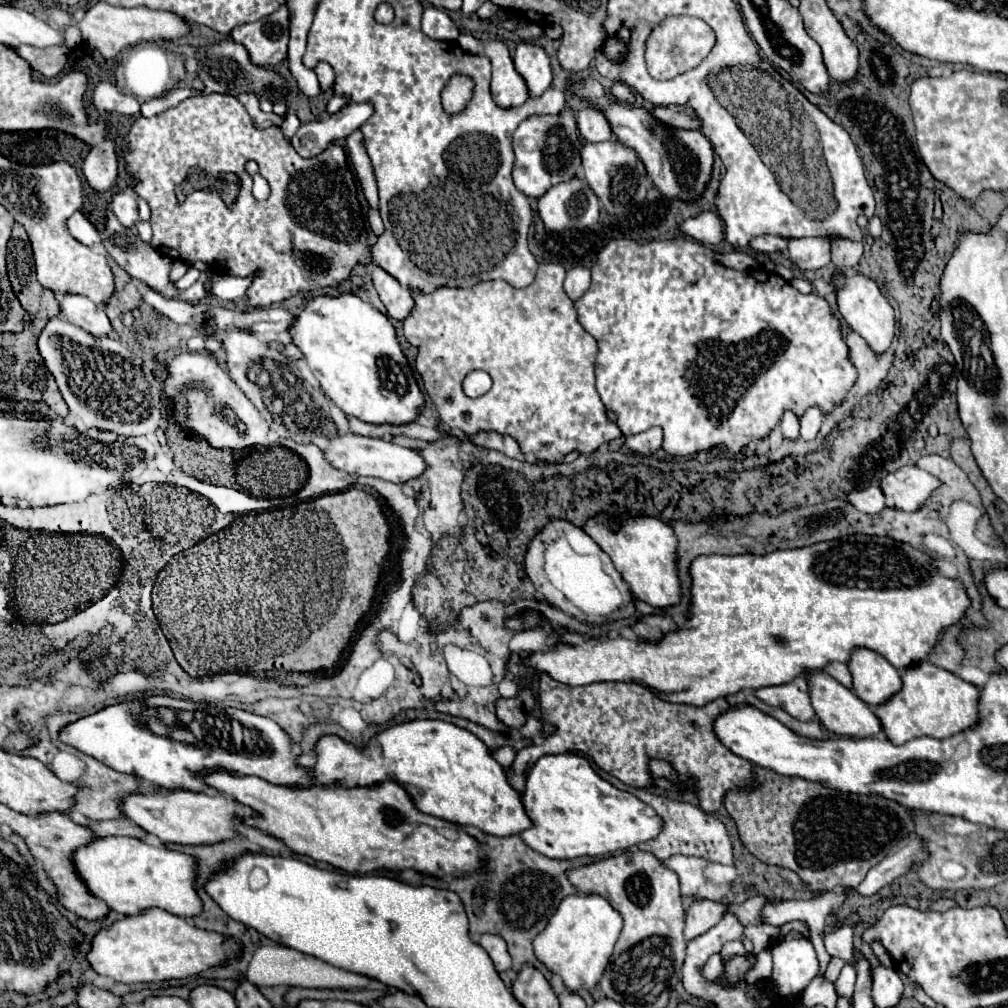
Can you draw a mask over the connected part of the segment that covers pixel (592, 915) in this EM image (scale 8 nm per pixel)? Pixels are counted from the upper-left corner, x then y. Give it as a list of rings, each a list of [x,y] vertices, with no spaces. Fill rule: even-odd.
[[[570,895],[566,897],[556,913],[550,917],[546,929],[538,933],[534,945],[534,953],[544,967],[562,977],[564,985],[576,993],[580,989],[594,989],[610,961],[614,943],[622,931],[620,913],[600,895]]]

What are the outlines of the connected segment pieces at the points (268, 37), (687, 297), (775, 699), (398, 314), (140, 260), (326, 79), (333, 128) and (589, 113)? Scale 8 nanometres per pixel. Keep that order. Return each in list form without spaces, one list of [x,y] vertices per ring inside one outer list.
[[[282,5],[272,15],[232,29],[232,39],[242,43],[252,61],[264,67],[276,67],[288,51],[288,7]]]
[[[612,239],[600,253],[598,261],[592,267],[592,285],[584,293],[582,299],[576,303],[578,321],[582,327],[598,341],[598,355],[596,355],[596,389],[602,397],[606,409],[612,409],[618,415],[616,425],[620,427],[622,435],[636,435],[648,431],[652,427],[664,429],[662,449],[672,457],[686,457],[696,455],[698,451],[710,451],[722,447],[726,451],[738,453],[748,445],[750,437],[764,439],[768,433],[780,423],[784,411],[792,411],[798,417],[804,415],[806,409],[818,407],[824,415],[836,409],[848,395],[850,387],[854,385],[858,373],[856,367],[848,359],[848,347],[842,335],[842,325],[830,311],[830,305],[824,297],[818,295],[802,295],[796,291],[788,281],[772,271],[762,269],[748,269],[744,273],[722,267],[714,261],[714,253],[704,245],[690,241],[690,239],[672,239],[672,241],[652,241],[652,243],[636,243],[632,239]]]
[[[796,677],[792,683],[786,683],[786,685],[756,689],[756,697],[766,705],[788,711],[798,721],[816,719],[816,711],[810,703],[808,681],[804,677]]]
[[[384,269],[372,271],[372,283],[380,295],[380,301],[384,303],[388,315],[392,319],[406,319],[408,313],[414,309],[414,295],[408,287],[402,287],[392,275],[388,275]]]
[[[106,211],[106,227],[104,227],[104,247],[108,251],[108,255],[128,273],[132,275],[134,279],[140,279],[144,281],[146,285],[150,285],[152,289],[168,295],[168,297],[174,297],[174,299],[182,299],[182,301],[188,301],[188,303],[200,303],[202,297],[204,297],[204,283],[208,281],[208,275],[206,271],[200,271],[200,279],[186,291],[178,291],[174,289],[168,273],[170,273],[170,267],[172,267],[172,259],[170,257],[164,257],[162,253],[158,253],[154,247],[142,243],[134,233],[130,233],[130,229],[126,229],[124,225],[120,225],[120,221],[114,217],[114,213]]]
[[[318,63],[316,65],[316,75],[318,75],[318,81],[320,81],[320,91],[328,91],[332,89],[334,85],[334,69],[328,65],[328,63]]]
[[[348,103],[338,113],[328,115],[328,119],[302,123],[292,137],[292,147],[302,157],[320,155],[332,141],[346,139],[352,131],[360,129],[372,113],[372,103]]]
[[[586,107],[578,113],[578,131],[580,137],[588,143],[600,143],[612,139],[612,131],[606,117],[594,107]]]

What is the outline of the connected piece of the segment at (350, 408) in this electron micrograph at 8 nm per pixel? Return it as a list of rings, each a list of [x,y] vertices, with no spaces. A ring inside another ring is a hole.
[[[344,293],[340,297],[314,297],[302,313],[296,315],[296,323],[290,327],[290,337],[306,355],[306,363],[320,381],[324,393],[344,413],[374,425],[408,425],[422,413],[424,395],[412,369],[406,367],[408,363],[392,323],[358,295]],[[388,357],[392,357],[394,363],[392,387],[384,387],[382,383],[384,379],[388,385]]]

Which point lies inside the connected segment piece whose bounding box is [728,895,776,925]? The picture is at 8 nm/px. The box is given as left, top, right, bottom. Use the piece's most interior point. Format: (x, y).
(750, 912)

